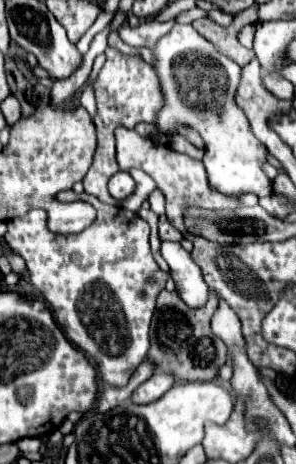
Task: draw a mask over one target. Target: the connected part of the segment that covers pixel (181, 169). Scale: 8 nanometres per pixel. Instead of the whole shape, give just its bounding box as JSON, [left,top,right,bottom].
[115,127,241,225]

